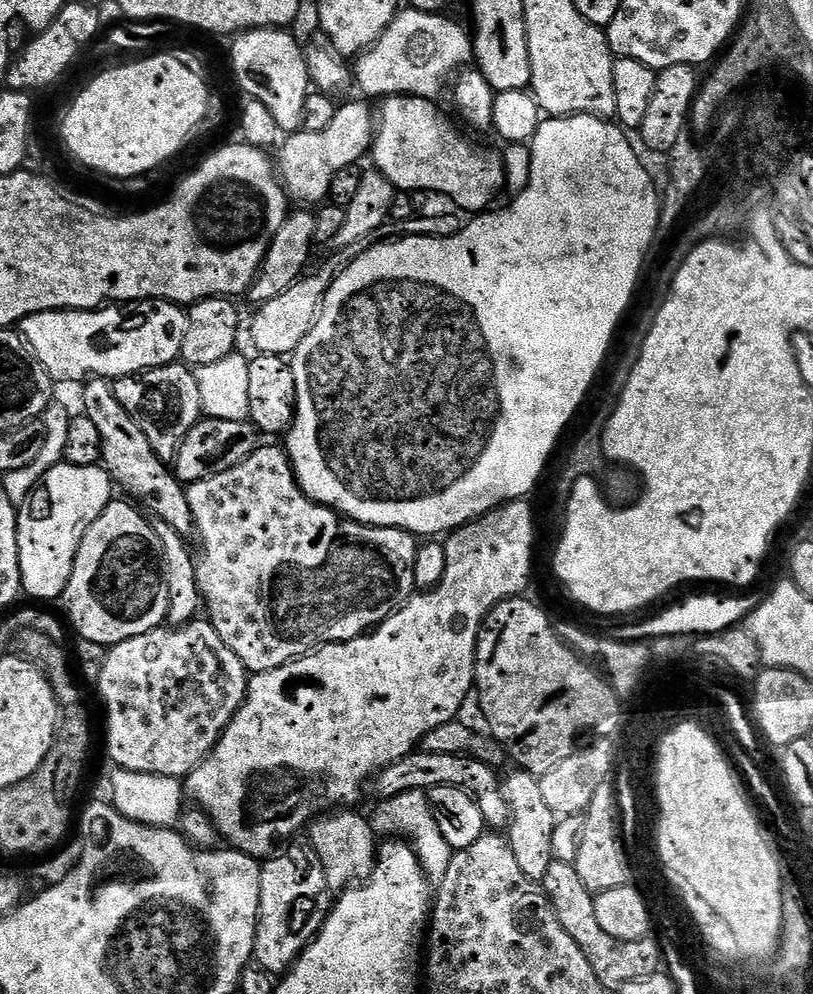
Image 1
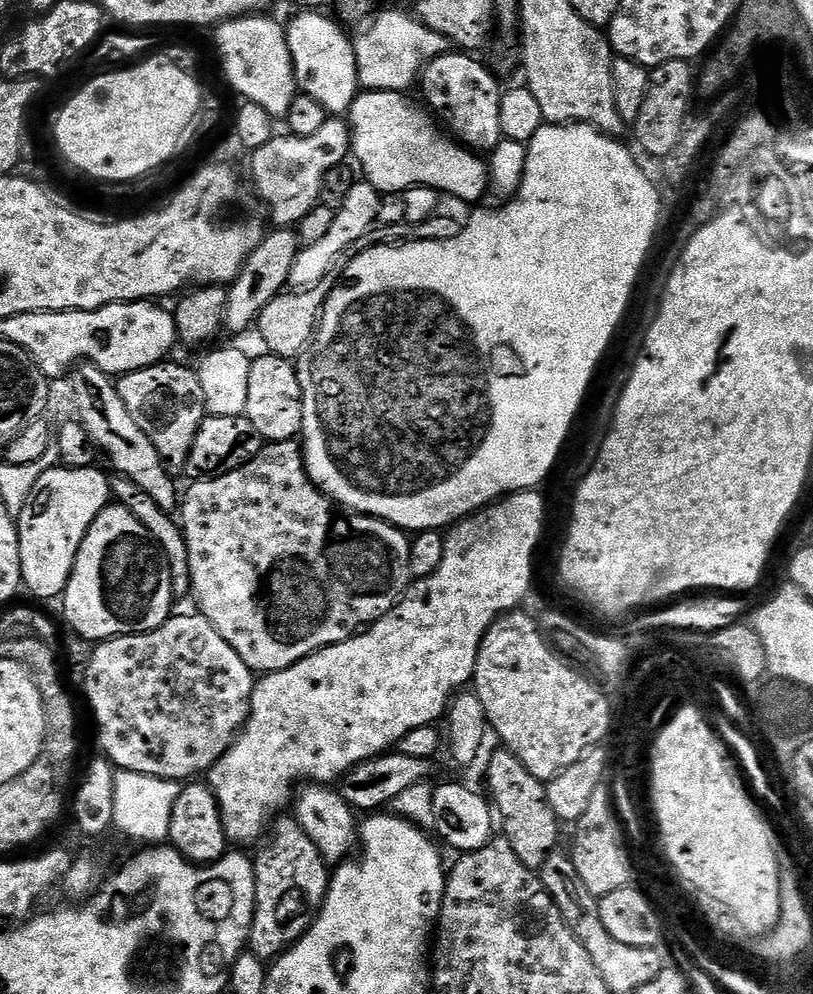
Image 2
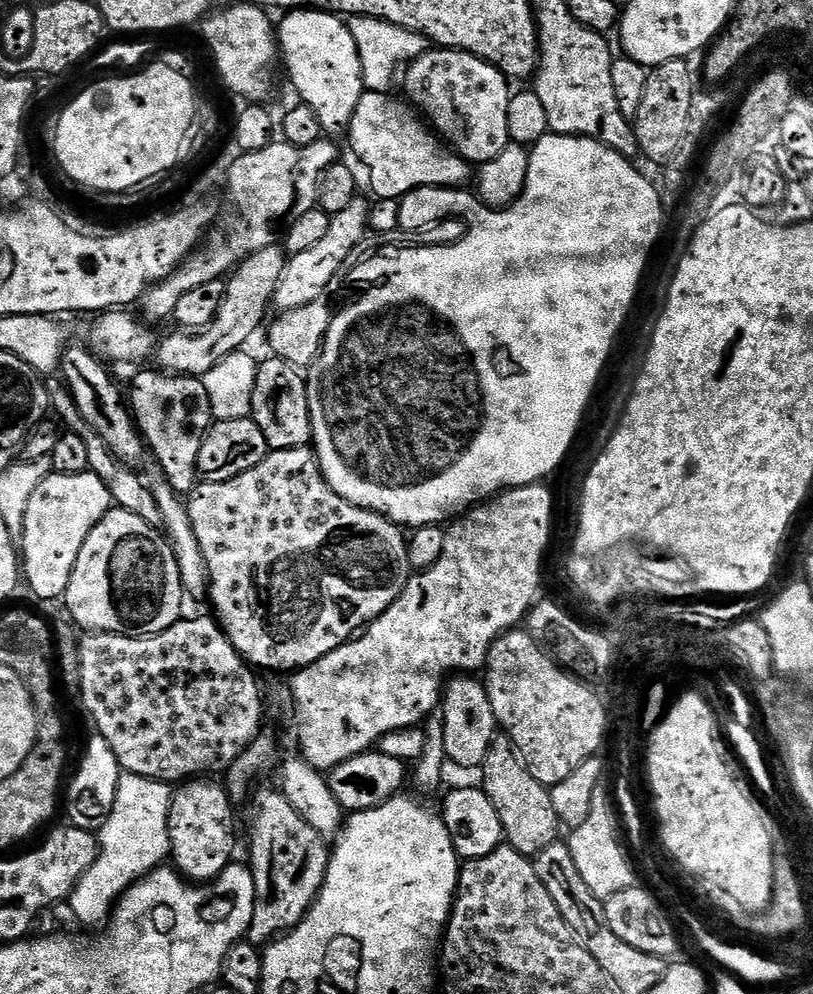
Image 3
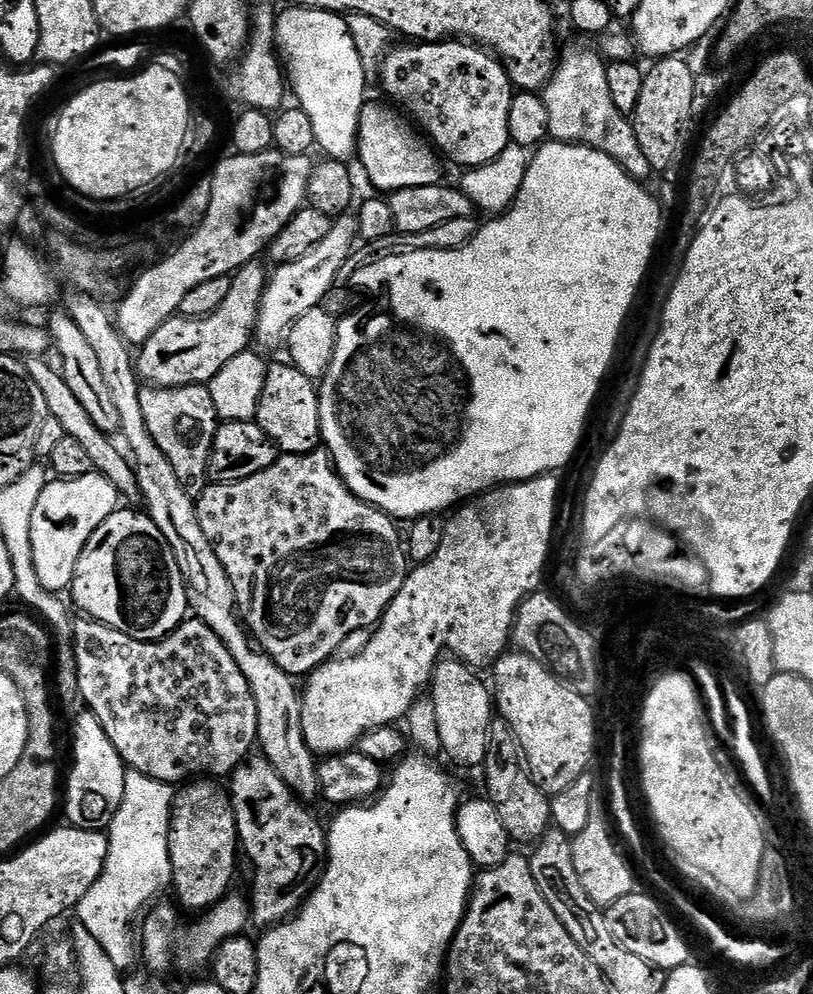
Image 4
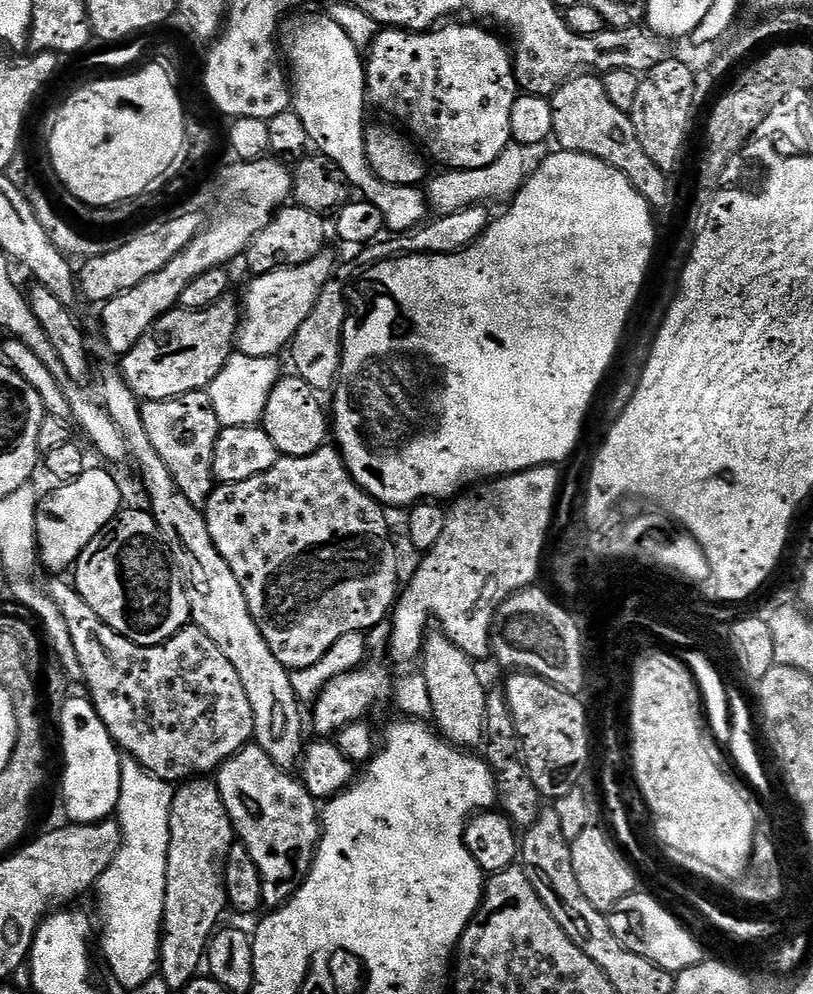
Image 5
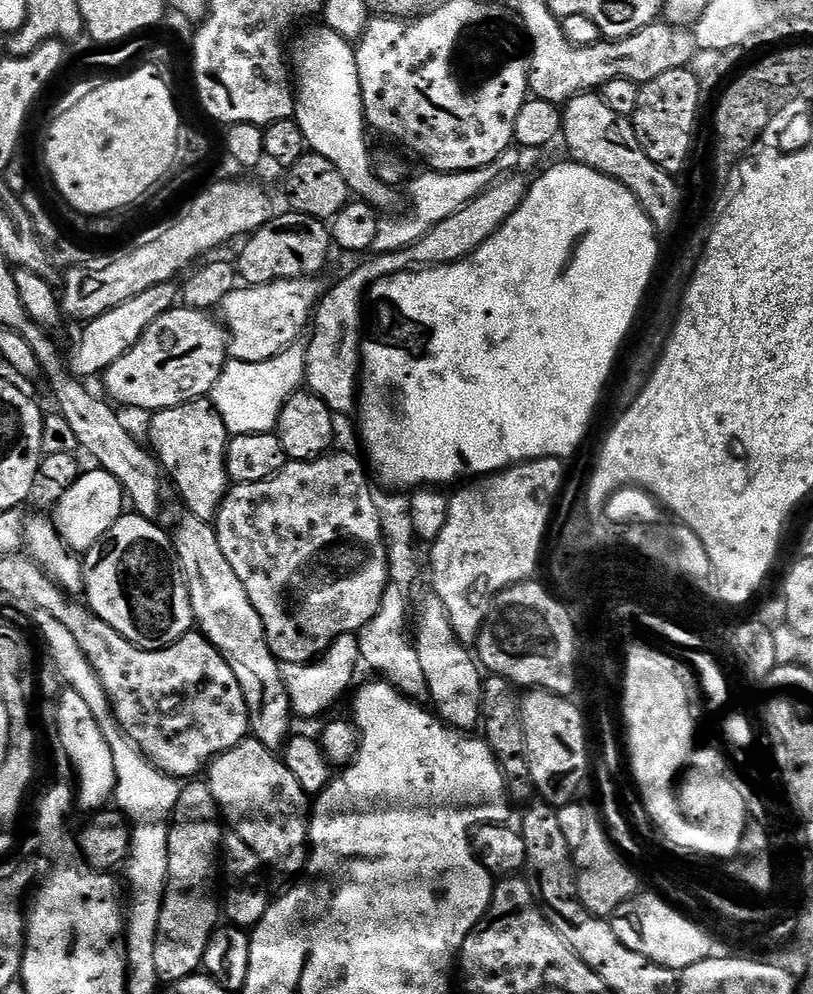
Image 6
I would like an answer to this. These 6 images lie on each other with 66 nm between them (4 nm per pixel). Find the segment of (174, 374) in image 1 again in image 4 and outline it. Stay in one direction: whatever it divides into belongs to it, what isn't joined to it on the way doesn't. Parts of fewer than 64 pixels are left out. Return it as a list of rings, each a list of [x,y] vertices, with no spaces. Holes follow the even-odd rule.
[[[191,384],[177,388],[157,388],[144,386],[140,389],[142,414],[146,417],[146,427],[150,430],[154,442],[166,458],[170,458],[170,466],[178,482],[194,498],[199,498],[208,479],[208,455],[214,442],[214,434],[218,427],[218,417],[212,389],[206,384]]]

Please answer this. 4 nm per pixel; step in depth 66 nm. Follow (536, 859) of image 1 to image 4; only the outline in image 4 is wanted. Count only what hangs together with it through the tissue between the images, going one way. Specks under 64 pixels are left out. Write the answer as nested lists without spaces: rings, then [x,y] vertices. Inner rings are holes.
[[[503,718],[493,719],[490,726],[490,746],[482,765],[484,784],[488,787],[486,799],[492,803],[494,810],[502,818],[502,826],[506,826],[509,841],[520,844],[535,845],[553,827],[552,802],[548,793],[544,792],[532,781],[528,763],[524,761],[524,751],[520,748],[514,730]]]

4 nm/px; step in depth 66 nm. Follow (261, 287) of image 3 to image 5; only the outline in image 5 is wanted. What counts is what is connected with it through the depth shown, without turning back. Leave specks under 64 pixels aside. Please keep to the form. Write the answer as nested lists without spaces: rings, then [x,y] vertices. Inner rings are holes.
[[[225,298],[206,310],[195,312],[177,306],[158,318],[140,343],[122,356],[124,380],[134,395],[141,401],[165,400],[205,391],[234,355],[232,343],[236,340],[236,328],[238,332],[242,324],[238,304],[237,308],[232,298]]]

